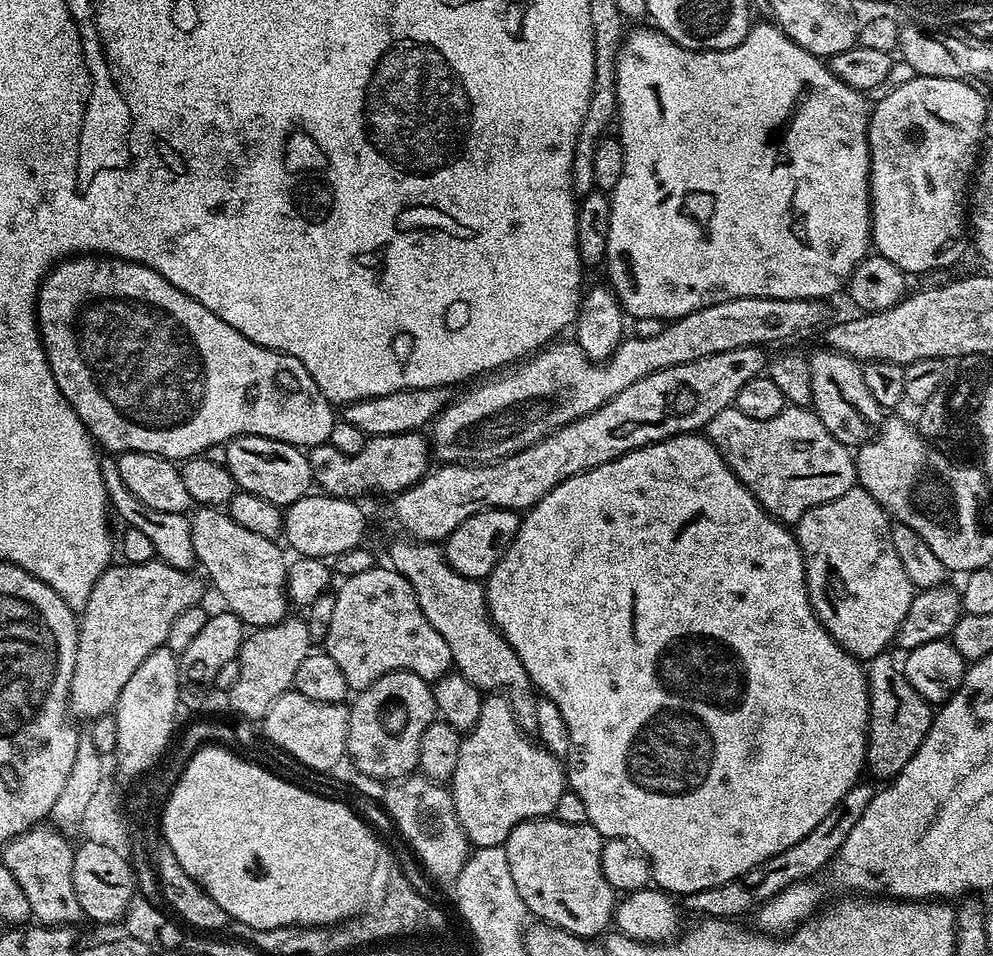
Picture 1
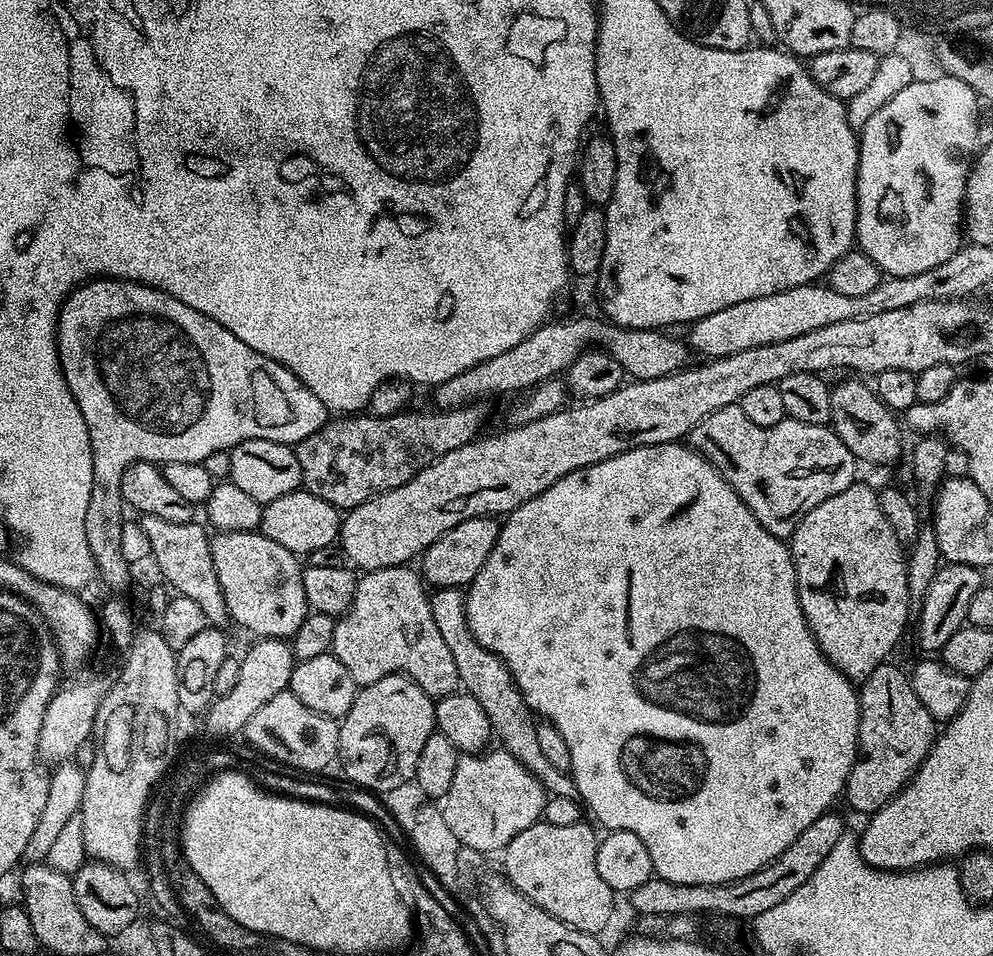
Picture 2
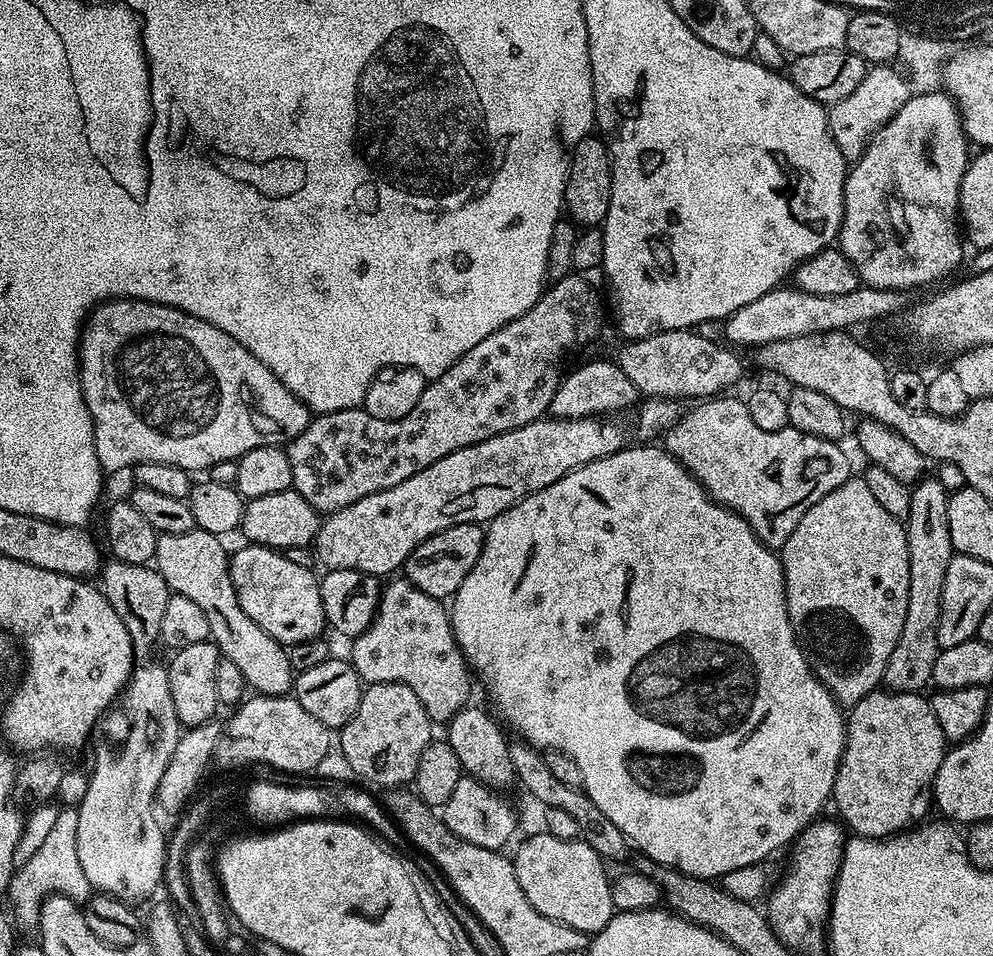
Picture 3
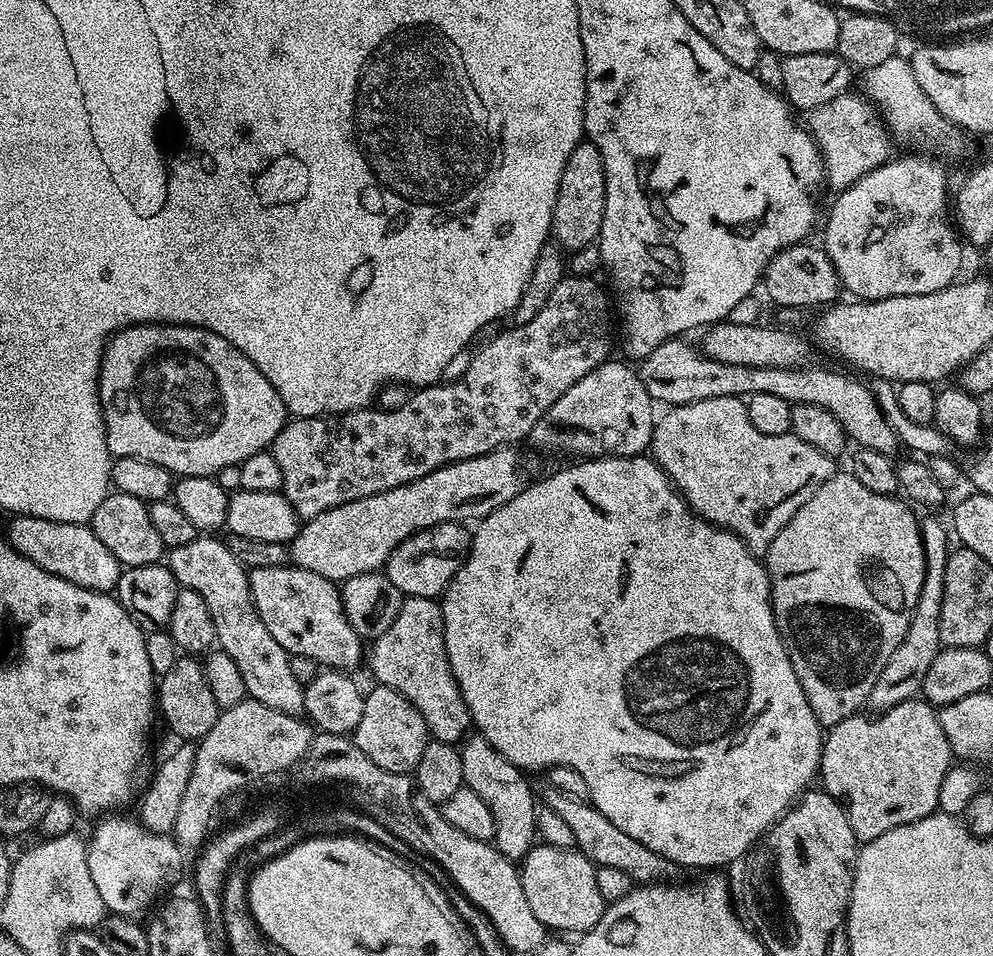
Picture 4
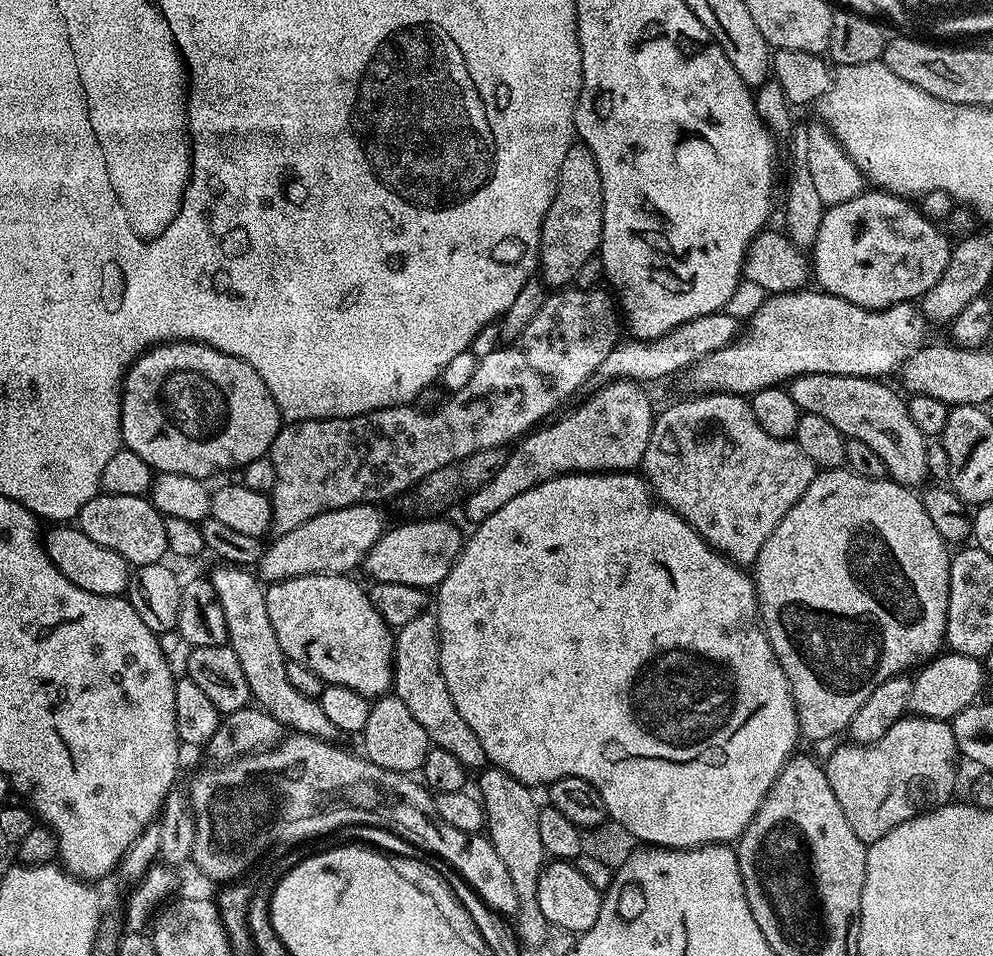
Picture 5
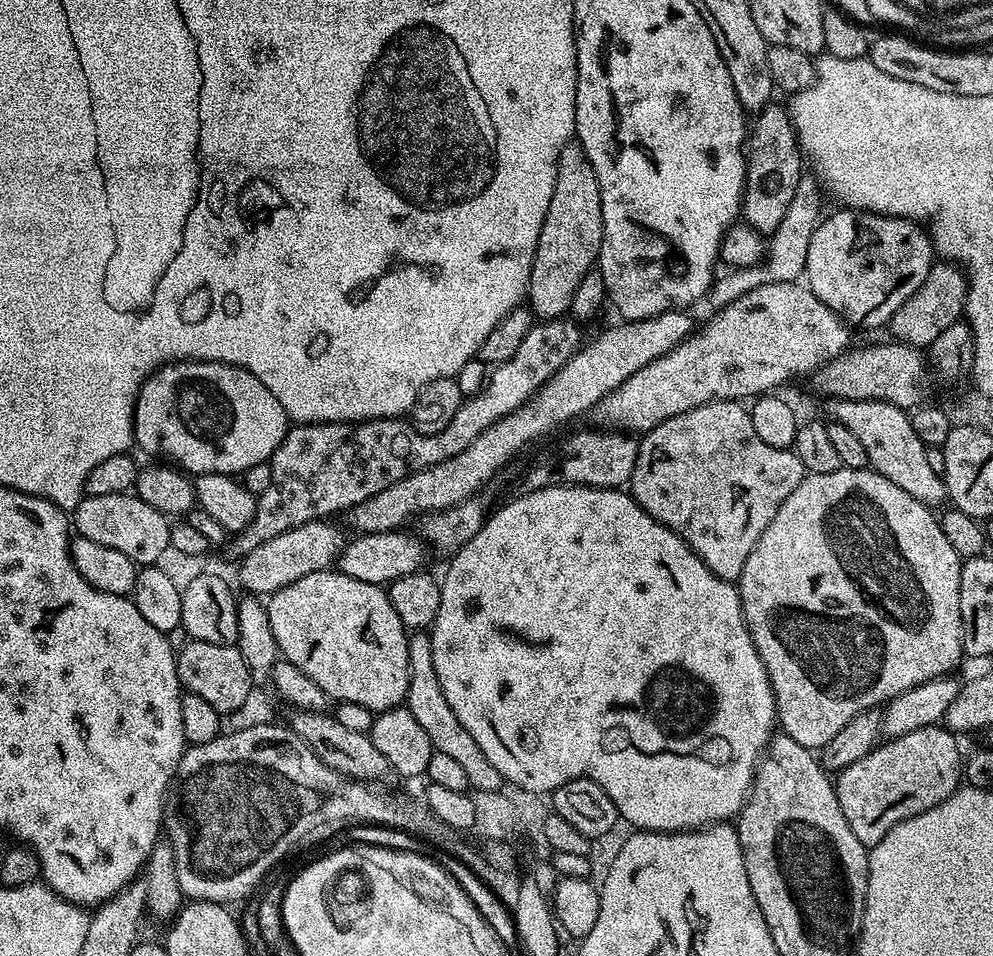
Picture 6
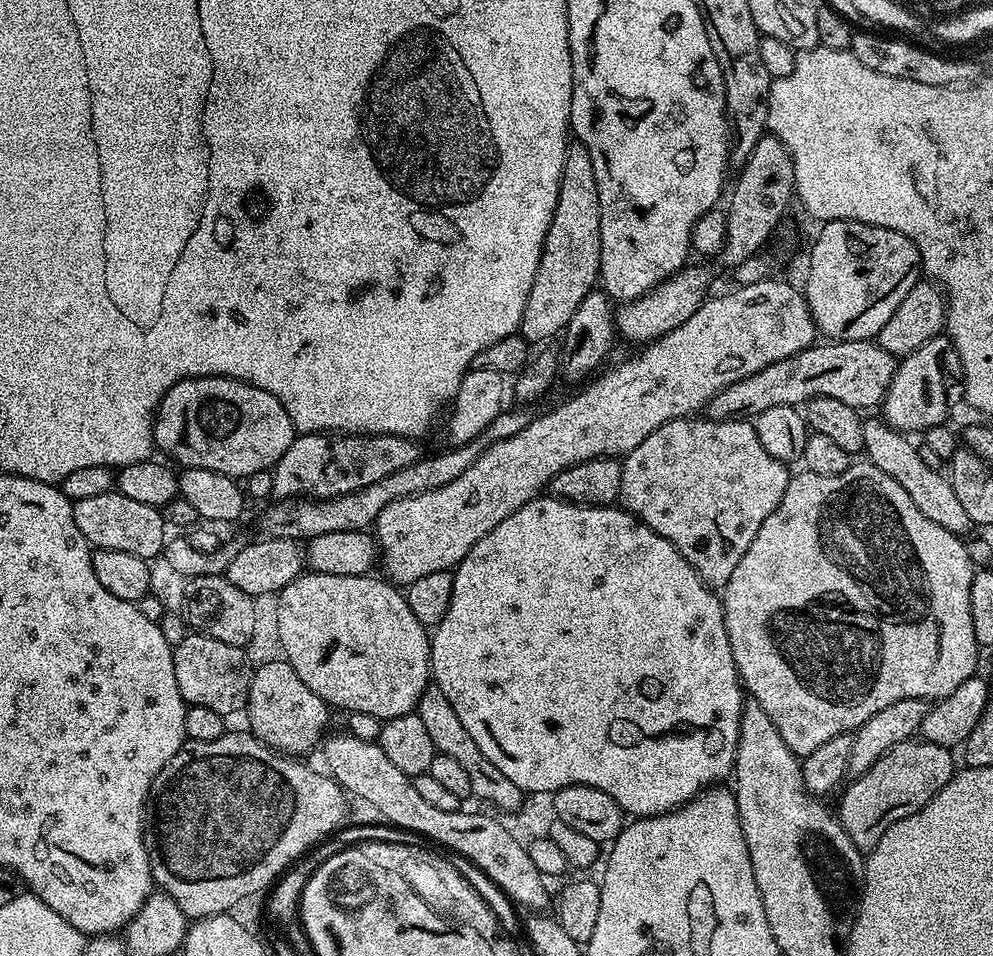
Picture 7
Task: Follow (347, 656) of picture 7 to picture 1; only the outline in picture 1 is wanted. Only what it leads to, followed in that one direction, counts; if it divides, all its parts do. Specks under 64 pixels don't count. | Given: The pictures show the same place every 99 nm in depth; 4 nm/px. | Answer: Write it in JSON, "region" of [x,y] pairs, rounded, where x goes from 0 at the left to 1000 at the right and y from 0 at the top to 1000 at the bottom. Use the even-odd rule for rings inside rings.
{"region":[[[198,530],[191,543],[197,590],[205,593],[208,610],[212,614],[215,611],[226,627],[225,635],[251,658],[276,655],[287,647],[292,637],[288,617],[291,587],[282,578],[283,570],[272,563],[264,563],[264,559],[256,554],[248,554],[248,550],[240,550],[229,535],[221,531]]]}

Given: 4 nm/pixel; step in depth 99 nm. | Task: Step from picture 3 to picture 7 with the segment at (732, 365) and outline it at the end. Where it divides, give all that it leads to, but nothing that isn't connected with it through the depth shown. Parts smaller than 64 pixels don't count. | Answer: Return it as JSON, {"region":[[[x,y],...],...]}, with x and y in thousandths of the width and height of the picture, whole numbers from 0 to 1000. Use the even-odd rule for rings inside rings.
{"region":[[[876,437],[870,439],[870,468],[869,472],[874,473],[873,484],[884,487],[888,496],[896,496],[912,517],[916,517],[920,529],[928,533],[930,540],[937,542],[949,554],[957,554],[957,559],[968,563],[974,562],[975,555],[981,552],[980,546],[973,539],[973,532],[967,528],[965,517],[961,517],[961,508],[956,504],[954,497],[947,490],[938,490],[928,483],[928,475],[923,465],[918,465],[913,455],[898,448],[890,438]]]}

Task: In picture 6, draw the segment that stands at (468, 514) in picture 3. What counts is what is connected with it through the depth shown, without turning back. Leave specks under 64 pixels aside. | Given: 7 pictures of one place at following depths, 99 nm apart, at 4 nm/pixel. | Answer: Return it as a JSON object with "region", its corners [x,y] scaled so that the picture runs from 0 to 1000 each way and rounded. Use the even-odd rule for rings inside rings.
{"region":[[[329,543],[308,546],[296,554],[288,554],[288,559],[280,559],[280,563],[264,567],[264,571],[252,575],[252,579],[241,587],[242,611],[247,615],[245,618],[259,626],[269,626],[275,619],[292,613],[292,609],[308,605],[308,600],[331,597],[339,589],[347,568],[348,561]]]}

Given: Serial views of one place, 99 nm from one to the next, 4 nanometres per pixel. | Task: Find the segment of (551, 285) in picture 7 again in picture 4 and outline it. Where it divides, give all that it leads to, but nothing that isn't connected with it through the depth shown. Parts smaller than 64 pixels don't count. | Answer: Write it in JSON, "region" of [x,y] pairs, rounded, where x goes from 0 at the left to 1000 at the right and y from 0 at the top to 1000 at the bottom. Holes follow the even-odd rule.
{"region":[[[585,149],[578,153],[574,165],[570,165],[570,178],[566,178],[566,190],[562,195],[562,207],[558,211],[558,224],[556,225],[555,246],[559,254],[573,265],[580,264],[597,254],[603,248],[606,241],[606,224],[610,220],[610,186],[606,174],[606,161],[602,161],[602,153],[594,149]]]}

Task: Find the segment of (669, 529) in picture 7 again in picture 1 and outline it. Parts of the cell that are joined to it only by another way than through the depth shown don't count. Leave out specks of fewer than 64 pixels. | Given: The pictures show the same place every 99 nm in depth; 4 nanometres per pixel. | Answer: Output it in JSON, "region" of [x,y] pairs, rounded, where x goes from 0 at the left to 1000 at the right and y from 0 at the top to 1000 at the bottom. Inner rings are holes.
{"region":[[[739,425],[719,433],[715,437],[711,455],[715,463],[727,475],[727,479],[735,487],[735,492],[759,517],[759,521],[780,542],[795,550],[820,529],[828,529],[856,513],[862,505],[862,482],[855,465],[844,462],[832,446],[823,437],[817,426],[800,427],[791,425],[779,437],[764,439],[751,437],[747,429]]]}

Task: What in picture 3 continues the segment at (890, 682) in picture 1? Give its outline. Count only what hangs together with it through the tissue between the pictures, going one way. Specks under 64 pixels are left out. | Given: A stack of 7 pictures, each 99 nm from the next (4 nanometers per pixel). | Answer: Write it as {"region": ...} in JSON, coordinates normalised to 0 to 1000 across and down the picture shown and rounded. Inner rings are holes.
{"region":[[[883,722],[872,726],[863,736],[857,737],[852,749],[850,788],[846,793],[844,810],[840,814],[837,836],[842,837],[845,857],[863,874],[872,879],[897,877],[913,867],[917,858],[932,857],[931,848],[941,841],[939,822],[951,796],[953,775],[949,759],[941,747],[934,727],[925,724]]]}

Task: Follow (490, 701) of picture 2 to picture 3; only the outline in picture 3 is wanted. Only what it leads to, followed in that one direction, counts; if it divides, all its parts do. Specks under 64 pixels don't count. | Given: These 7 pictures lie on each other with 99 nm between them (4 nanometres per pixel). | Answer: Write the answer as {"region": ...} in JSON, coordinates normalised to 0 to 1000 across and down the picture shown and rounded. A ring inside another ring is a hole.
{"region":[[[516,776],[513,777],[512,783],[514,785],[514,797],[518,797],[518,810],[522,820],[525,820],[544,840],[544,843],[570,847],[570,851],[574,851],[578,856],[578,860],[582,860],[584,874],[602,894],[615,897],[615,895],[627,893],[628,887],[630,888],[628,873],[624,871],[622,864],[618,864],[618,860],[614,860],[614,856],[610,856],[610,851],[606,851],[606,847],[602,847],[602,843],[598,843],[596,836],[588,827],[584,824],[566,822],[566,818],[562,818],[562,814],[558,814],[558,810],[554,810],[554,805],[550,805],[547,790],[535,778]]]}

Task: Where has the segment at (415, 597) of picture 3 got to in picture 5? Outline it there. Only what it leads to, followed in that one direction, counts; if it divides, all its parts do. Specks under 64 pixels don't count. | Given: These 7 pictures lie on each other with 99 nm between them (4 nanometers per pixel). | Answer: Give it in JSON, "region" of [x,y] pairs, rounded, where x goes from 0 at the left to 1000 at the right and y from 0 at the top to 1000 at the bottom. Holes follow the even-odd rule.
{"region":[[[427,639],[417,651],[409,651],[398,662],[395,680],[395,720],[413,747],[421,751],[421,759],[429,764],[432,779],[453,785],[461,797],[465,797],[472,805],[483,805],[488,802],[489,792],[485,785],[485,776],[481,776],[477,764],[469,759],[469,751],[461,747],[453,731],[453,722],[449,722],[449,709],[445,709],[443,700],[443,660],[438,643]]]}

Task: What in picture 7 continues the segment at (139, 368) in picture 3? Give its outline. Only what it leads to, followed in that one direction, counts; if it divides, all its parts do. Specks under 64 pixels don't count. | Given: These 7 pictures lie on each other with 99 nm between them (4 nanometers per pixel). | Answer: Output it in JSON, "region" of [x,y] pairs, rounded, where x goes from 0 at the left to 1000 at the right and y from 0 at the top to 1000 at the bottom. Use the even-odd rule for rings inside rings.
{"region":[[[200,393],[179,400],[163,416],[153,440],[153,458],[158,470],[170,473],[181,484],[182,491],[216,492],[232,499],[251,498],[277,490],[280,479],[292,471],[296,449],[292,433],[284,421],[268,408],[227,393]]]}

